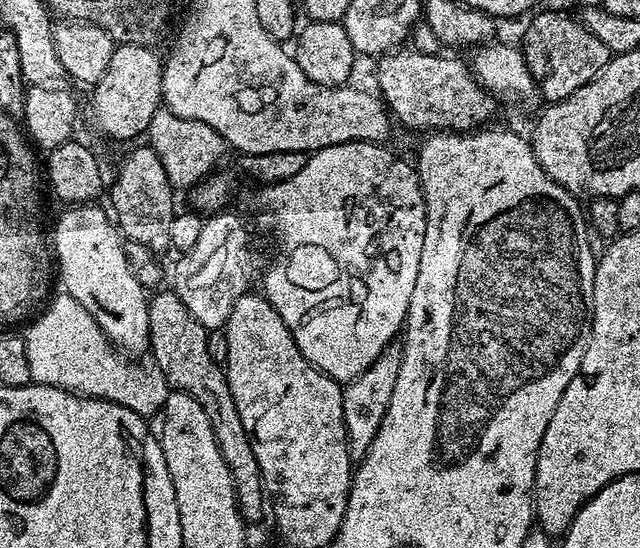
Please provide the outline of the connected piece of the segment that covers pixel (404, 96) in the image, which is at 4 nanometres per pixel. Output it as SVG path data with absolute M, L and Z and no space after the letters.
M401 46L381 55L376 68L379 95L389 113L408 128L465 133L479 129L492 116L494 97L472 75L469 65L452 56L418 54Z

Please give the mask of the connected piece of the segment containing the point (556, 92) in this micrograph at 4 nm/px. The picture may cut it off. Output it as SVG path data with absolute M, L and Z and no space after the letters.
M539 12L531 17L533 20L524 32L524 61L534 78L537 93L541 97L544 95L545 101L565 100L574 94L574 90L599 76L609 62L610 53L577 17L575 20L564 12Z

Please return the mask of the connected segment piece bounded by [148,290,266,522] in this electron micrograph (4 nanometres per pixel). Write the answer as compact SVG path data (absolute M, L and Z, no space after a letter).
M175 290L164 291L157 291L148 301L148 348L152 352L151 363L163 374L169 389L190 394L190 398L194 398L194 402L206 410L206 418L210 418L210 430L214 430L218 450L232 475L240 514L245 521L252 522L263 512L265 515L266 493L264 481L260 479L258 458L254 458L246 426L242 426L238 406L234 406L234 394L230 394L227 371L218 362L214 362L214 358L210 358L210 350L206 350L209 329L202 327L198 318L194 318L190 310L182 306L182 298L178 298Z

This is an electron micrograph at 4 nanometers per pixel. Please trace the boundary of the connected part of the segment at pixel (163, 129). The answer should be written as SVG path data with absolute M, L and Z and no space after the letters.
M161 110L154 114L146 133L147 143L162 158L162 166L166 166L166 178L170 178L173 189L193 189L209 175L210 170L226 153L226 145L222 134L206 122L198 122L190 118L182 118L178 114Z

